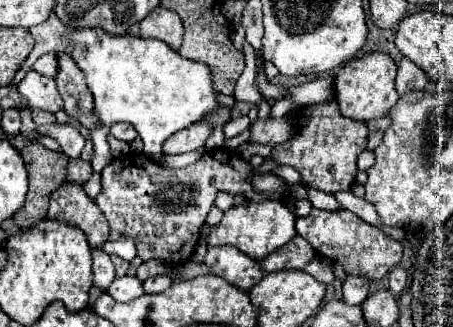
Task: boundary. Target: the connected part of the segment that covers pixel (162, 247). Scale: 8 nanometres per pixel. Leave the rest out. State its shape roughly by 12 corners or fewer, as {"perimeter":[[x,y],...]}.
{"perimeter":[[228,148],[186,168],[144,154],[102,170],[98,208],[110,240],[130,236],[138,256],[186,264],[218,192],[258,192],[274,174]]}

